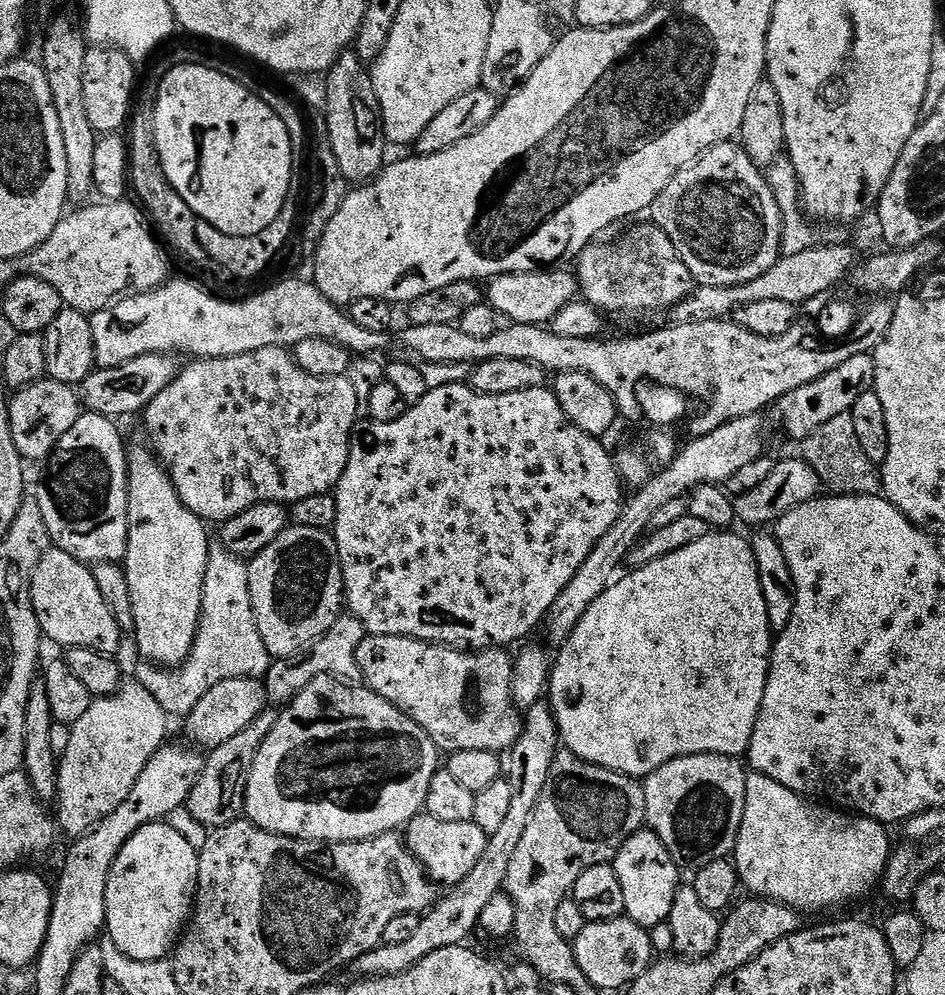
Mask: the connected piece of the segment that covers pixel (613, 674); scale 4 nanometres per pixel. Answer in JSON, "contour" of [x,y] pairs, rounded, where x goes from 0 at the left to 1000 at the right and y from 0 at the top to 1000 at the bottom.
{"contour":[[[684,488],[675,493],[666,509],[663,506],[659,510],[650,529],[626,551],[620,565],[613,570],[608,580],[596,591],[596,595],[592,597],[580,614],[578,623],[584,642],[593,643],[601,640],[597,652],[593,655],[593,660],[586,663],[586,670],[582,675],[582,695],[588,698],[585,704],[582,704],[582,711],[588,718],[588,731],[596,751],[622,768],[631,768],[635,772],[647,776],[656,776],[660,780],[670,782],[687,780],[692,774],[696,774],[702,768],[714,764],[719,760],[786,761],[794,750],[798,730],[802,726],[802,718],[806,714],[806,702],[811,697],[813,673],[817,669],[817,652],[819,650],[819,636],[817,630],[813,628],[811,601],[806,601],[806,585],[802,585],[800,562],[796,556],[795,546],[790,542],[786,543],[783,539],[752,537],[740,541],[737,545],[713,553],[712,556],[707,556],[694,564],[688,565],[684,570],[673,573],[669,579],[670,583],[665,587],[665,592],[652,591],[649,593],[649,611],[634,603],[653,579],[656,567],[658,569],[661,566],[666,556],[676,548],[693,526],[692,509],[686,507],[688,489]]]}

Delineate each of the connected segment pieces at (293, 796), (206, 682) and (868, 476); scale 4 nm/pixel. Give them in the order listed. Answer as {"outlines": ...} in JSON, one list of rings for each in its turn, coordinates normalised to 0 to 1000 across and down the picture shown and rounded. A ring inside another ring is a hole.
{"outlines":[[[[345,679],[323,687],[309,706],[293,719],[290,734],[286,734],[286,738],[277,746],[267,767],[267,773],[262,776],[262,787],[258,790],[257,819],[277,834],[288,836],[291,840],[306,840],[312,844],[329,844],[348,850],[390,844],[410,836],[426,833],[450,815],[449,807],[451,798],[455,794],[455,786],[467,768],[466,753],[453,741],[451,734],[447,734],[447,730],[439,728],[429,716],[408,706],[408,702],[396,697],[388,689],[371,692],[362,684],[354,683],[352,679]]],[[[241,599],[235,604],[237,614],[224,624],[222,637],[226,643],[216,655],[202,654],[188,673],[167,677],[164,681],[150,681],[152,692],[171,710],[180,720],[188,718],[192,722],[202,719],[205,710],[232,685],[243,681],[258,681],[276,684],[280,682],[288,668],[288,660],[273,637],[271,625],[267,621],[267,609],[260,609],[260,601]]],[[[901,417],[880,420],[855,436],[849,444],[849,460],[866,476],[869,487],[887,498],[929,498],[933,494],[933,478],[928,467],[916,460],[912,444],[904,433]]]]}

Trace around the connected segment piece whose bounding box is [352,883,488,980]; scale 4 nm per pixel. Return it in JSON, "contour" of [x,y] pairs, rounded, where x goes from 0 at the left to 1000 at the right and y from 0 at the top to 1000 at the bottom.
{"contour":[[[484,888],[475,896],[474,901],[470,899],[451,917],[444,924],[442,938],[436,940],[433,945],[423,947],[421,949],[404,949],[400,953],[396,953],[388,959],[383,960],[380,964],[374,966],[372,973],[376,974],[381,983],[386,984],[401,984],[403,981],[417,981],[421,978],[429,977],[430,974],[436,973],[446,966],[447,963],[453,962],[461,955],[486,952],[499,937],[504,930],[507,930],[509,919],[516,909],[499,909],[499,905],[491,903],[491,889]]]}

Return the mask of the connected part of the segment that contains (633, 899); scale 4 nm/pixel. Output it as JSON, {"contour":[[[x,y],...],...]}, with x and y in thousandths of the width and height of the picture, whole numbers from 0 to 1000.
{"contour":[[[678,834],[666,840],[656,851],[650,871],[654,878],[654,890],[658,892],[660,904],[660,921],[676,933],[693,935],[706,926],[711,914],[711,902],[717,895],[715,888],[716,873],[707,863],[703,848],[688,834]]]}

